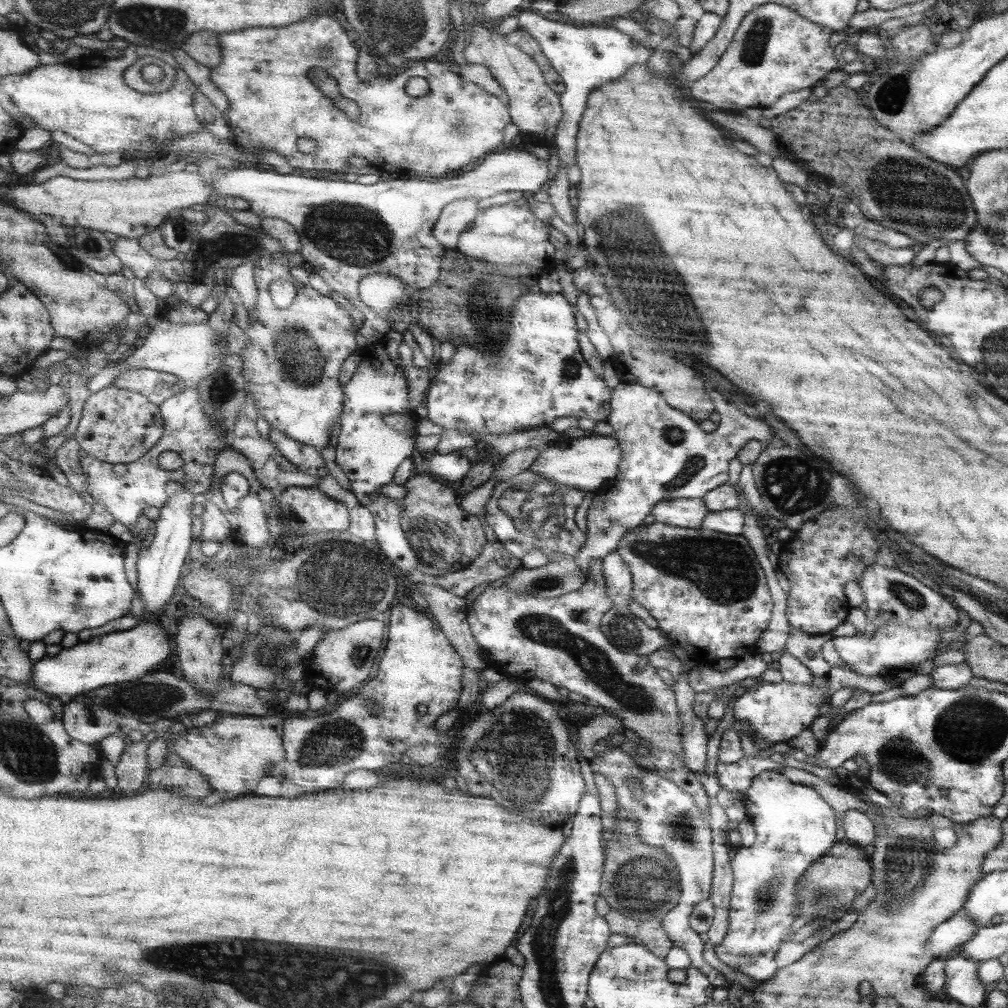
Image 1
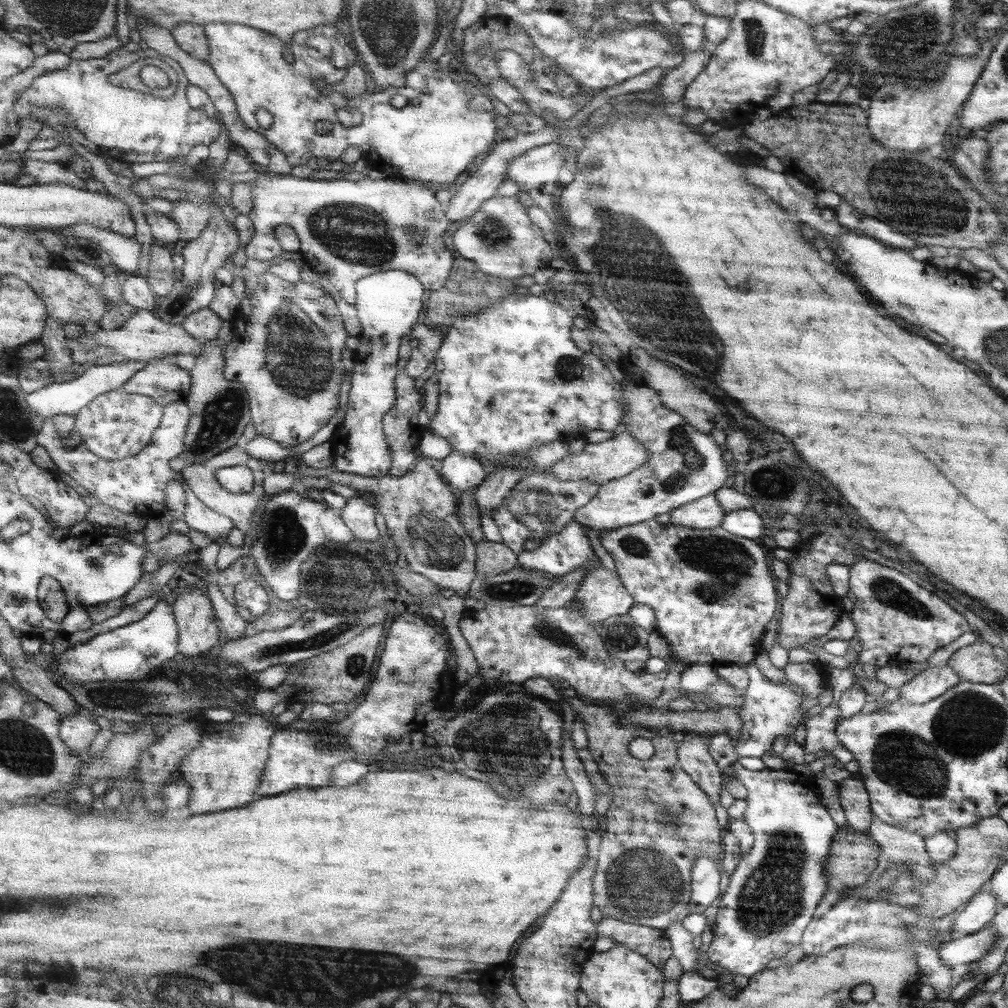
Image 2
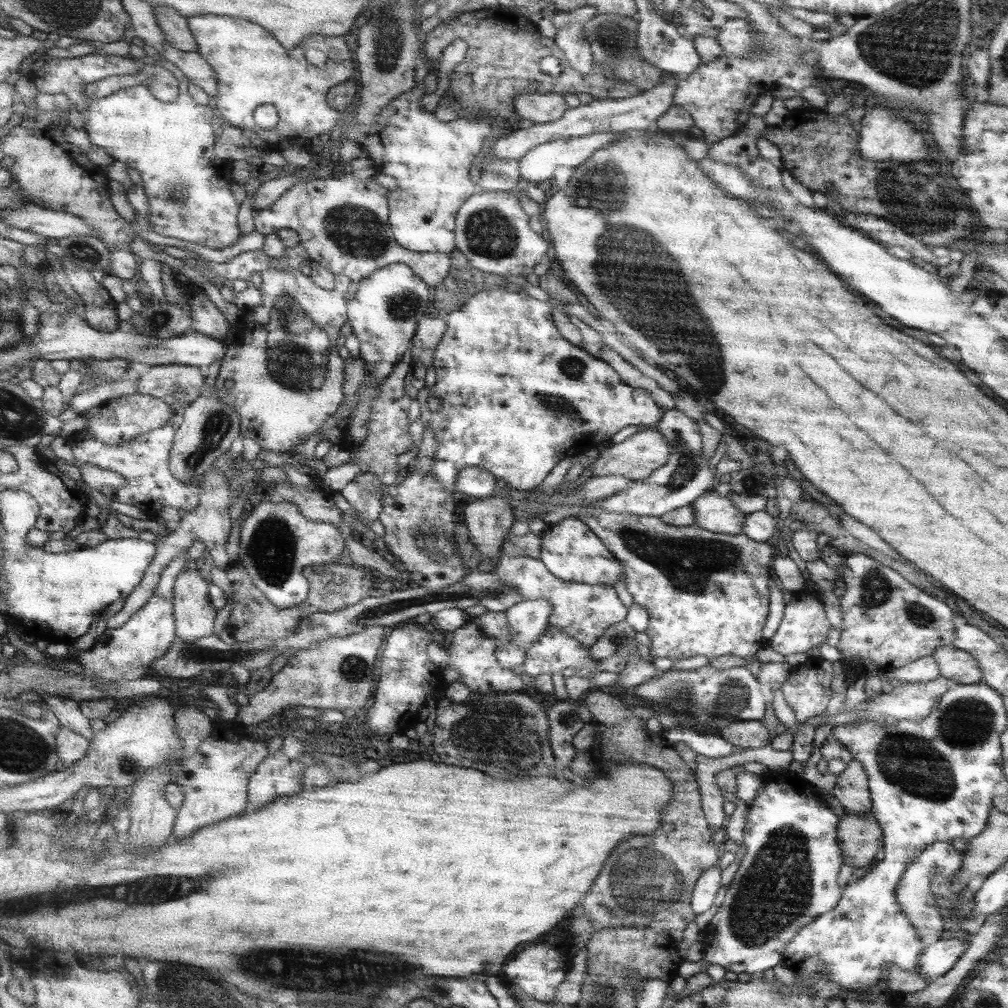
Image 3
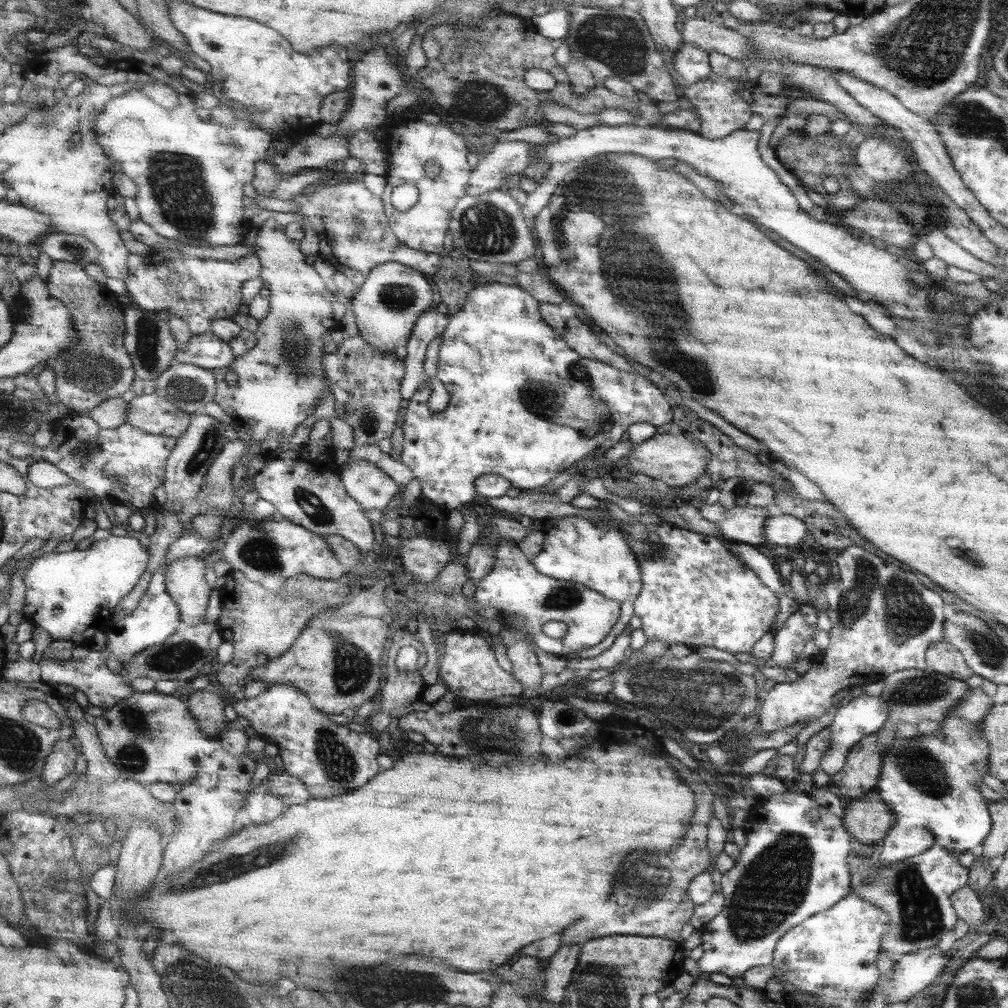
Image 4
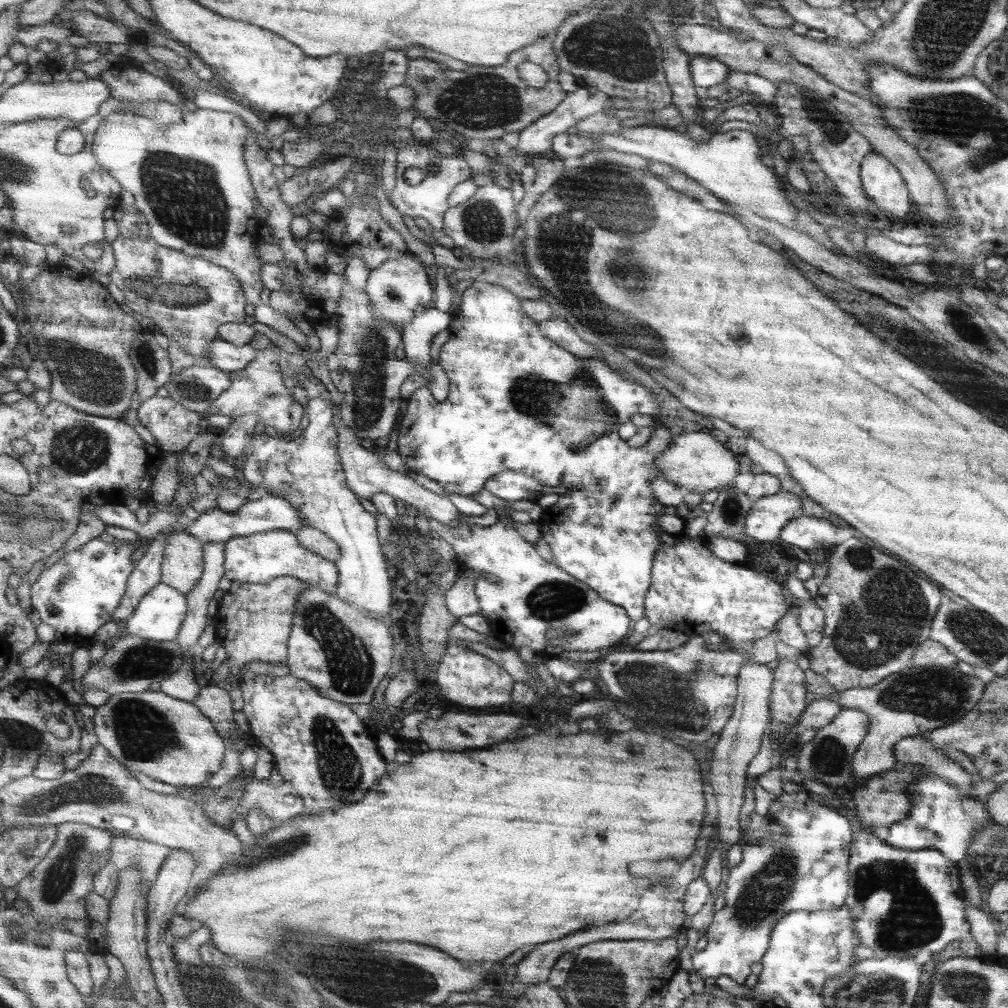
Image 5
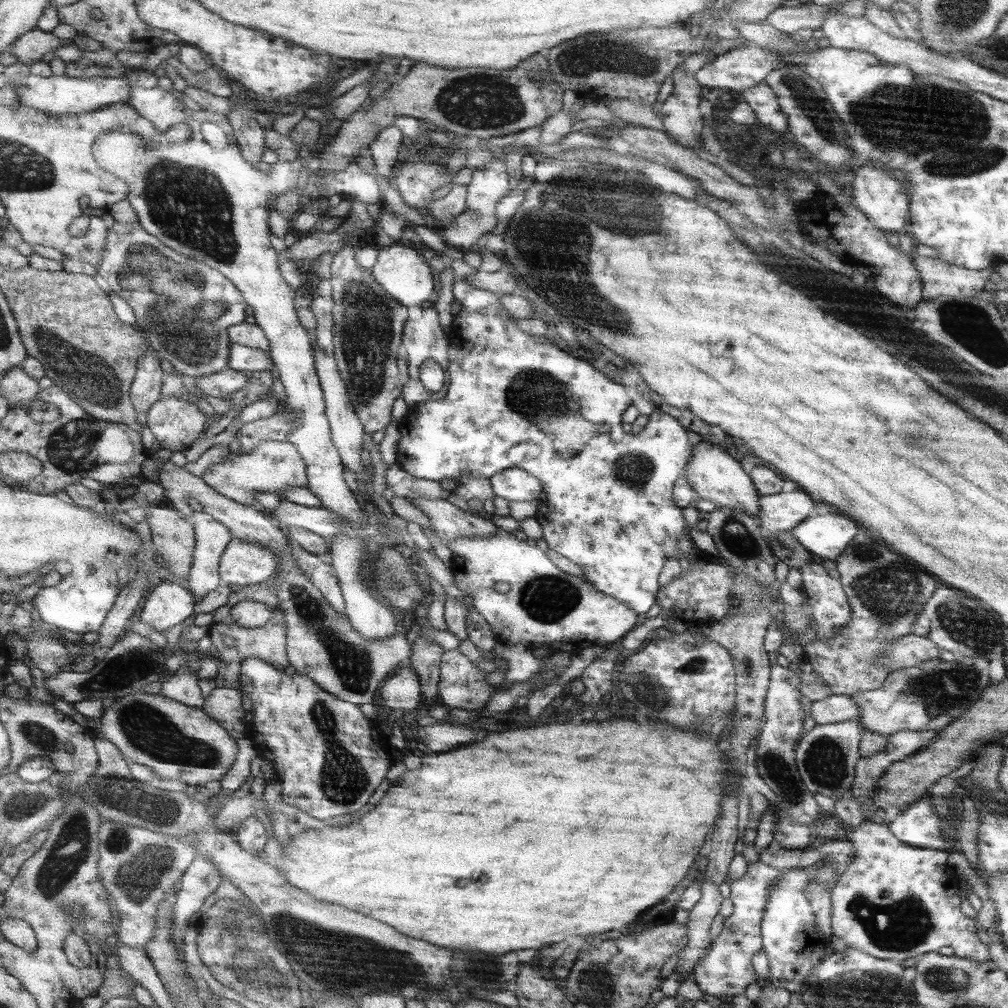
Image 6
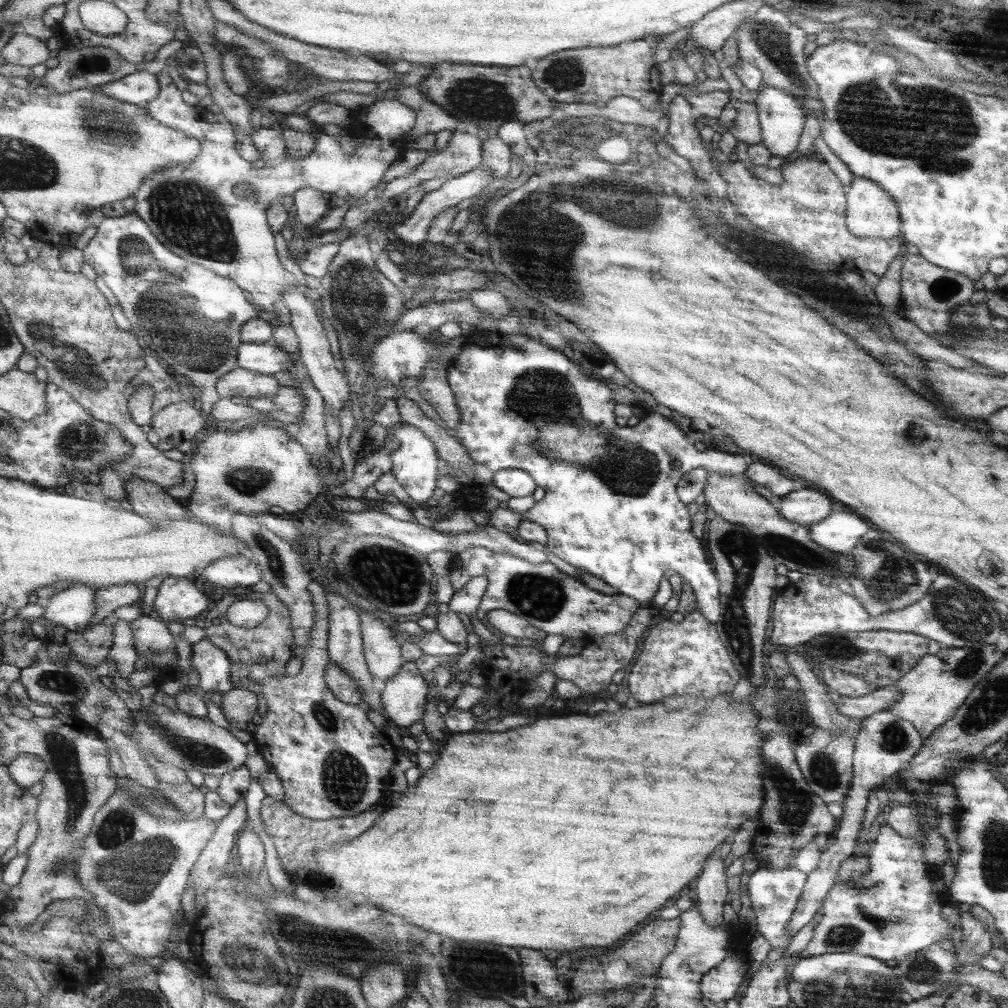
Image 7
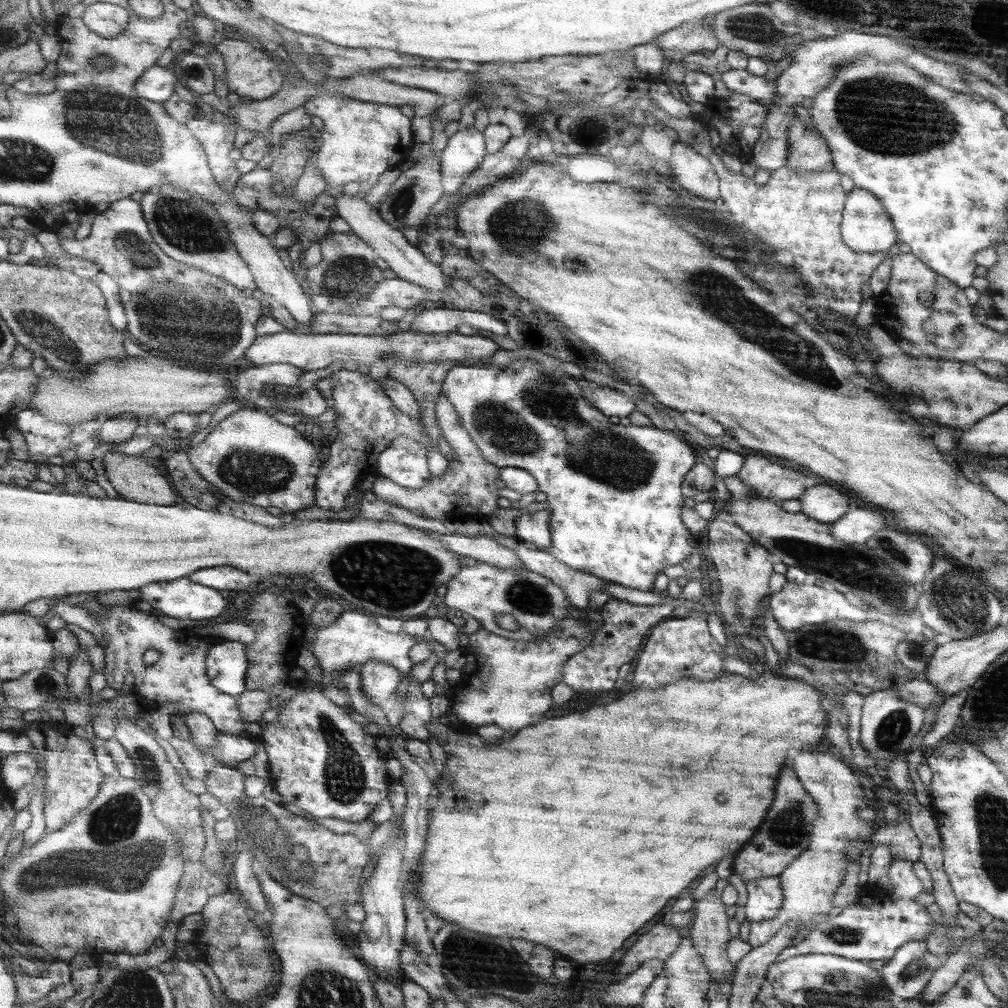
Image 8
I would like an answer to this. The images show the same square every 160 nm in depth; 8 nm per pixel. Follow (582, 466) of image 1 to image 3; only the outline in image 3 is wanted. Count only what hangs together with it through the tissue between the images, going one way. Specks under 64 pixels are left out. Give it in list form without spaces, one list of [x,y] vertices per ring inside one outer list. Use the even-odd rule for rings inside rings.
[[[645,429],[630,436],[621,444],[610,444],[603,447],[602,454],[592,464],[591,474],[595,476],[623,476],[631,478],[634,482],[648,478],[654,470],[663,467],[670,456],[668,442],[657,431]]]

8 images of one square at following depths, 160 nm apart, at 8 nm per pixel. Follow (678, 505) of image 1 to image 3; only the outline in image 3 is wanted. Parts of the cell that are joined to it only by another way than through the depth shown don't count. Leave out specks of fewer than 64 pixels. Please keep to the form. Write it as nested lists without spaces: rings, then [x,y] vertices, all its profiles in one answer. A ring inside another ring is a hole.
[[[711,492],[697,497],[690,505],[694,524],[717,534],[742,534],[745,514],[726,497]]]

